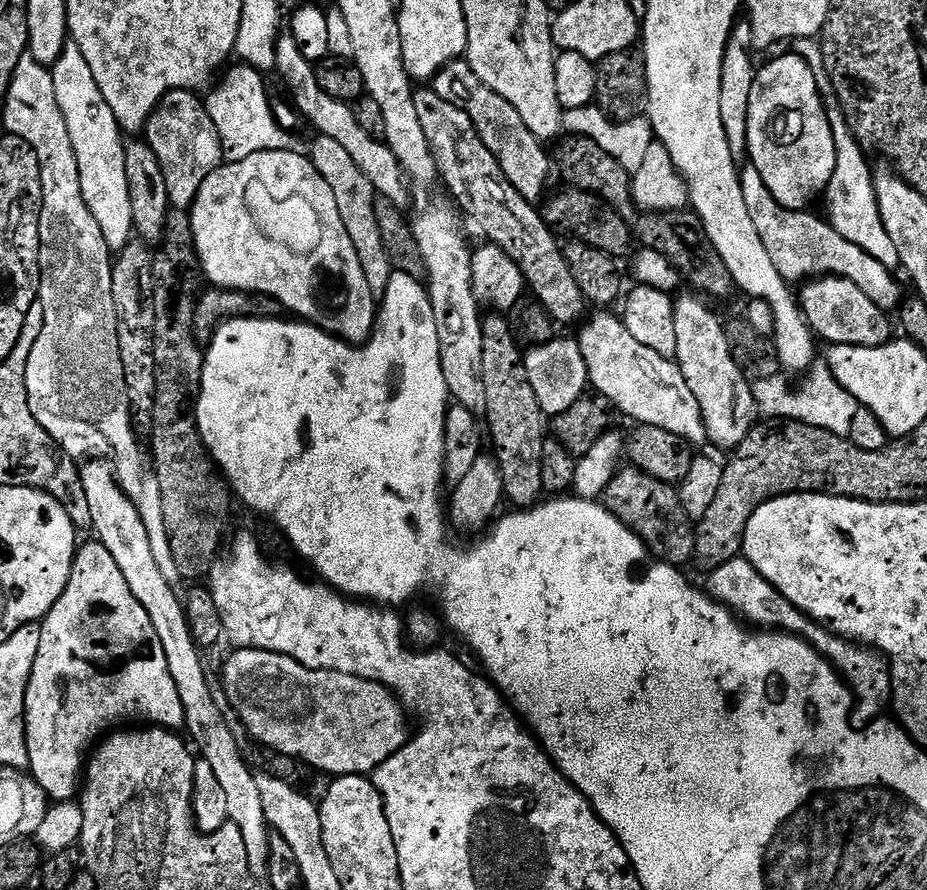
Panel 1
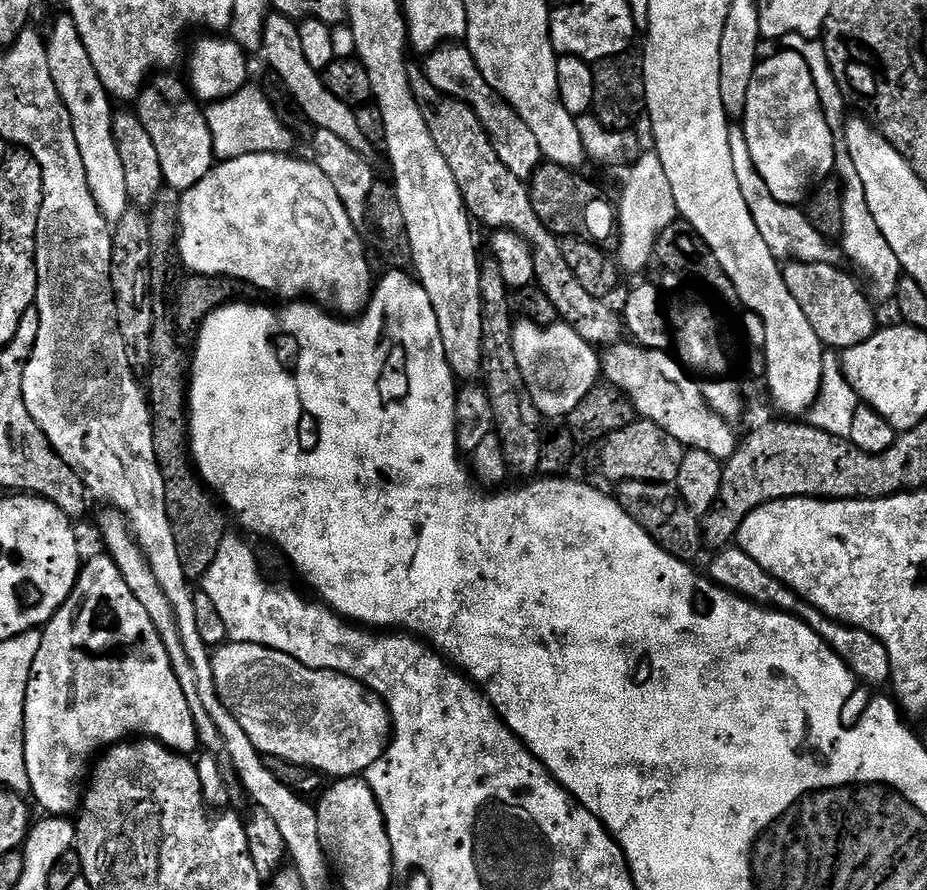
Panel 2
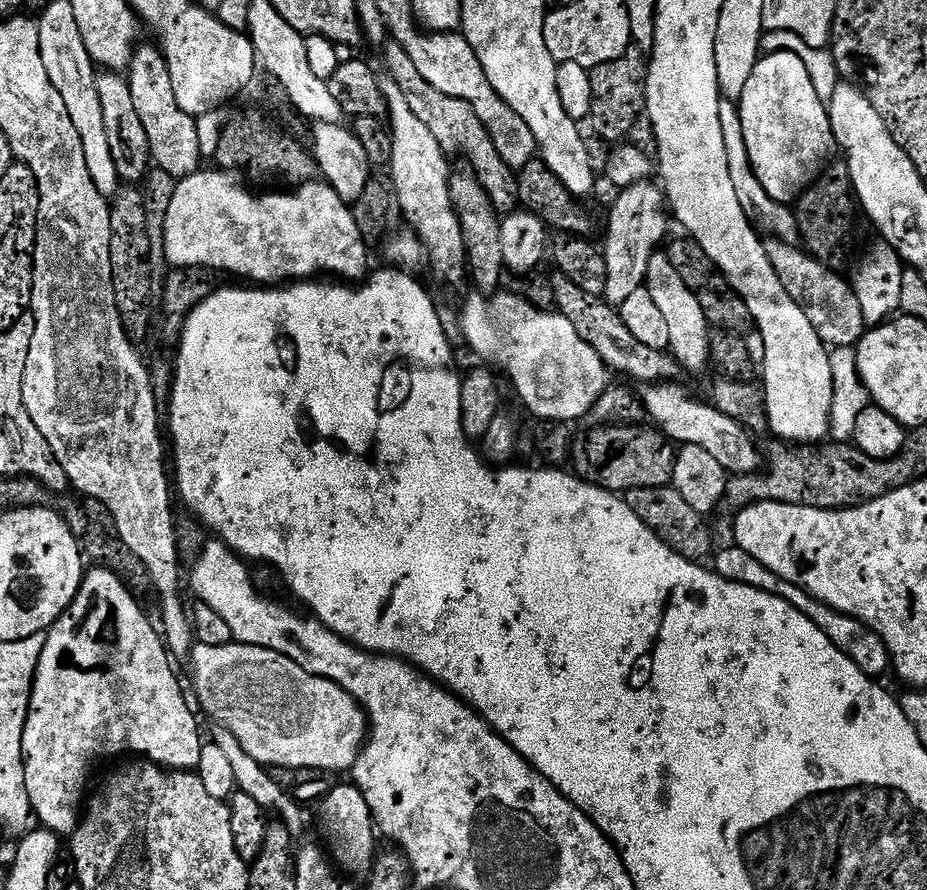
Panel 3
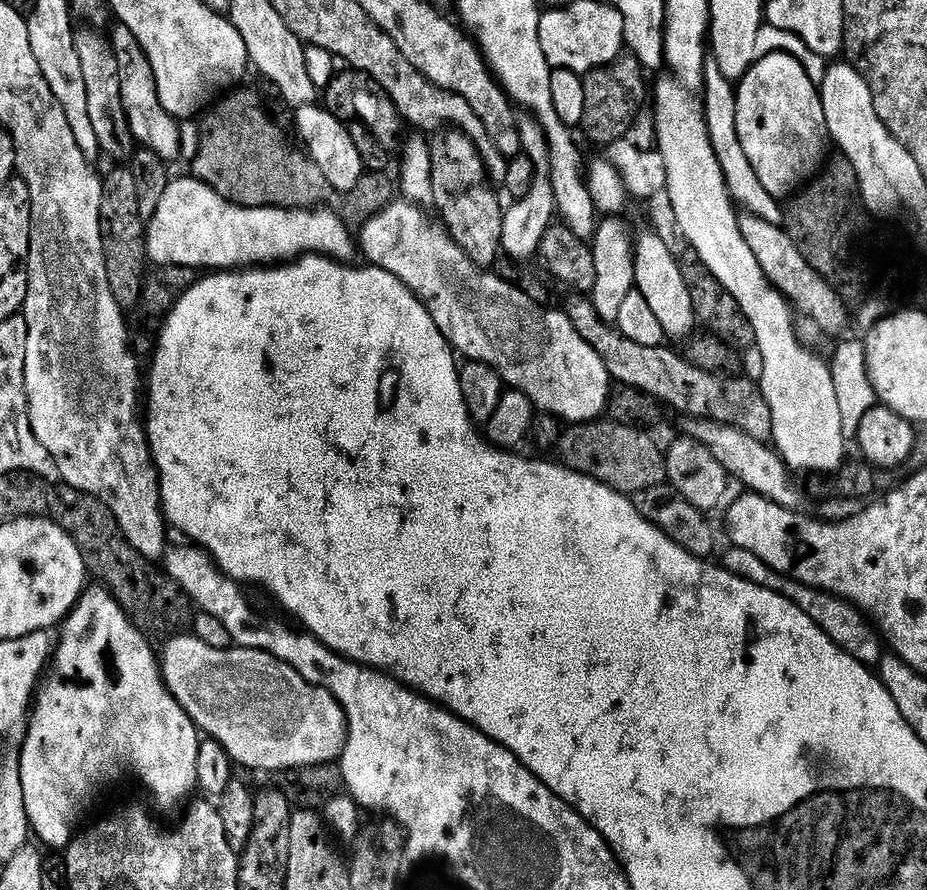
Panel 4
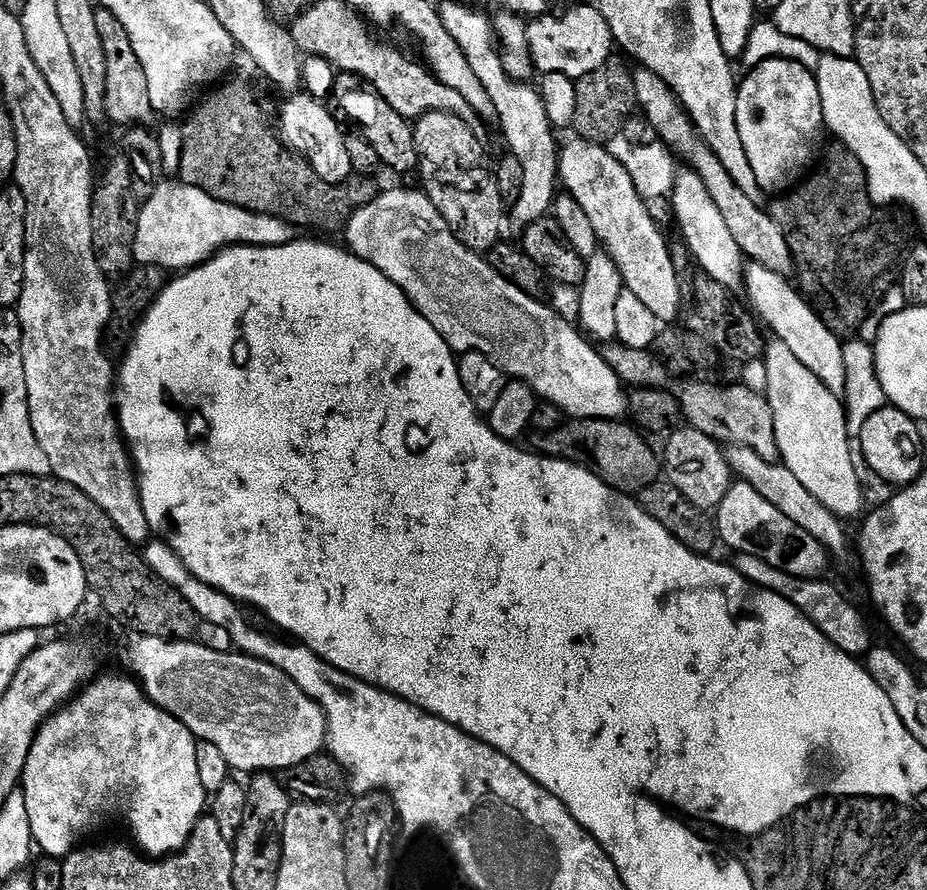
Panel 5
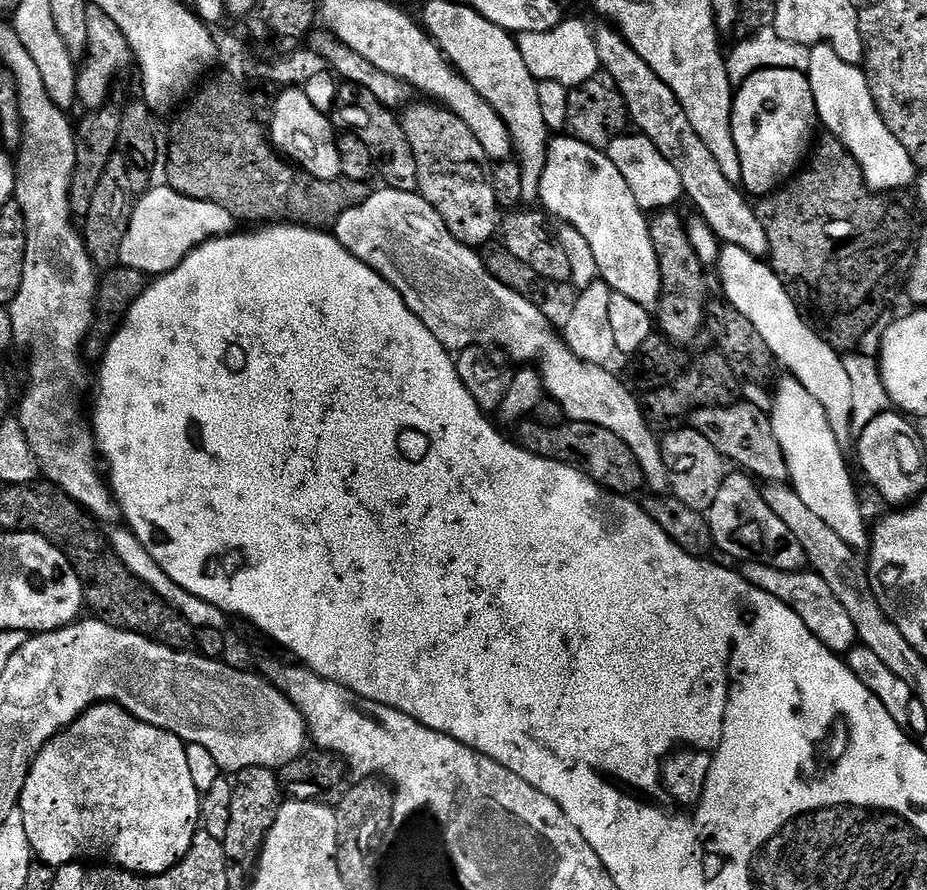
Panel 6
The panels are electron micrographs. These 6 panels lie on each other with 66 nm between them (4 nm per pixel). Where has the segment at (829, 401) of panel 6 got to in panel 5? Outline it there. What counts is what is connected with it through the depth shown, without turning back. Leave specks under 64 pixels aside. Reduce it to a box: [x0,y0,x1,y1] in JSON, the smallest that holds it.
[742,263,846,393]

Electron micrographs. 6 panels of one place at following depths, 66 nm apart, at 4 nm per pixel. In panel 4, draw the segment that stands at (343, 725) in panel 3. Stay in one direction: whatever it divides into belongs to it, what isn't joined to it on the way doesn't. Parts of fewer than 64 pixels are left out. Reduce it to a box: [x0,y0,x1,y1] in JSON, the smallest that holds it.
[159,634,348,774]

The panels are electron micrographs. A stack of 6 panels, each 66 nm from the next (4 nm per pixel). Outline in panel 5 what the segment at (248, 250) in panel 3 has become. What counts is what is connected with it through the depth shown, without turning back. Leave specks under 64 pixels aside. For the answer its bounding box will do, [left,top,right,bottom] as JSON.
[134,182,294,270]

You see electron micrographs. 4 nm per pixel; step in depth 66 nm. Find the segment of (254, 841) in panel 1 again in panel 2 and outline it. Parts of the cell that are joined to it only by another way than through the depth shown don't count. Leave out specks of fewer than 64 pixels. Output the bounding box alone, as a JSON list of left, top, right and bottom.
[100,510,224,754]

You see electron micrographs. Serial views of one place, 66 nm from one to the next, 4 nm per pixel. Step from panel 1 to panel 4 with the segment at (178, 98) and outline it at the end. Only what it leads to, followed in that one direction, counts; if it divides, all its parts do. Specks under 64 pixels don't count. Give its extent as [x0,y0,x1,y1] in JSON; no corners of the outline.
[110,23,180,162]

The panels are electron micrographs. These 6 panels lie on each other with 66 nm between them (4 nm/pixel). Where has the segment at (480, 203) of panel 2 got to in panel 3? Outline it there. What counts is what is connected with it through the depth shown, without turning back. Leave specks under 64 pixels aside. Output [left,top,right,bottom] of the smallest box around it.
[384,43,682,382]

